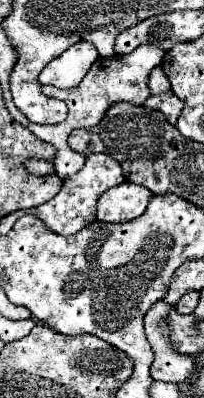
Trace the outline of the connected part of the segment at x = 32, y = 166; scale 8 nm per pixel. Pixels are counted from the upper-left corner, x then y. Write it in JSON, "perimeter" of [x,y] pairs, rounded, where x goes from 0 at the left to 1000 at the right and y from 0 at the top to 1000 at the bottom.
{"perimeter":[[[132,399],[113,410],[113,420],[152,435],[152,440],[181,440],[181,445],[240,445],[270,432],[270,420],[260,405],[240,399]]]}

